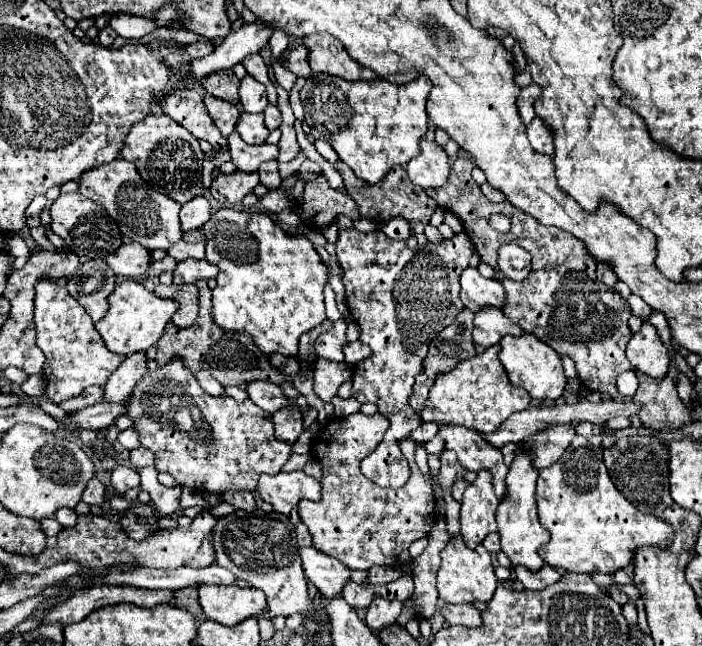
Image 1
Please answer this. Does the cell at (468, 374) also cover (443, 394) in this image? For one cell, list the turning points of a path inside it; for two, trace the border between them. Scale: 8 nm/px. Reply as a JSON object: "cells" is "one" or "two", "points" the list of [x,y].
{"cells":"one","points":[[452,388]]}

